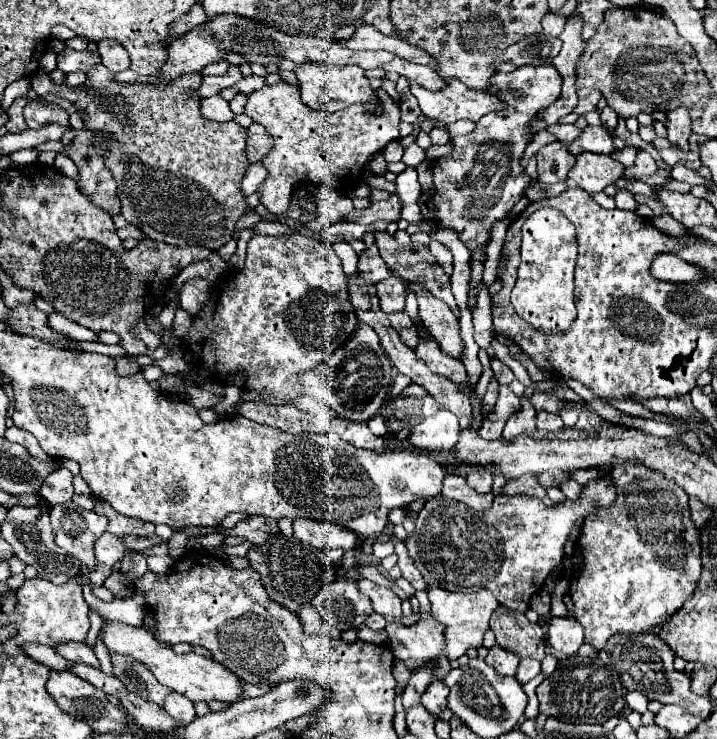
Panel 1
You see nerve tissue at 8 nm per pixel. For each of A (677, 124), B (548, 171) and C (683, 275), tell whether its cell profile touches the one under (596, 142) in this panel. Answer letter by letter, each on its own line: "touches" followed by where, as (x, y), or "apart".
A: apart
B: touches (570, 151)
C: apart

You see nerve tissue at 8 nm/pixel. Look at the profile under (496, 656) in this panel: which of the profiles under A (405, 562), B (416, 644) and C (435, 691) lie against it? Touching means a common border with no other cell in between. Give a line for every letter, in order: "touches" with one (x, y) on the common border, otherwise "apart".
A: apart
B: apart
C: apart

